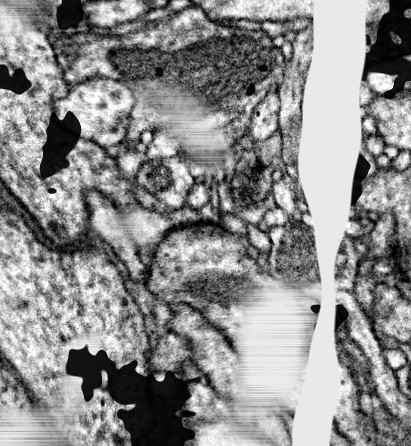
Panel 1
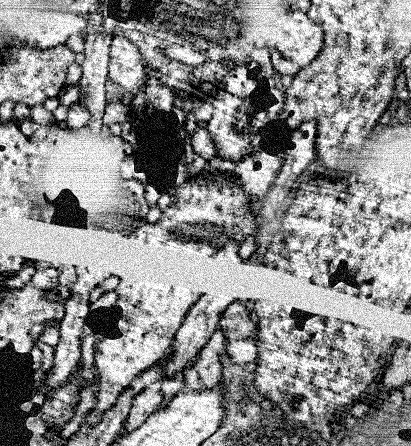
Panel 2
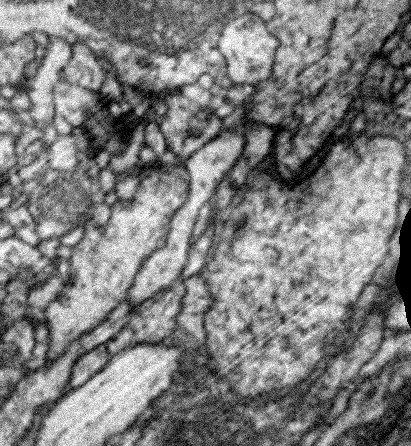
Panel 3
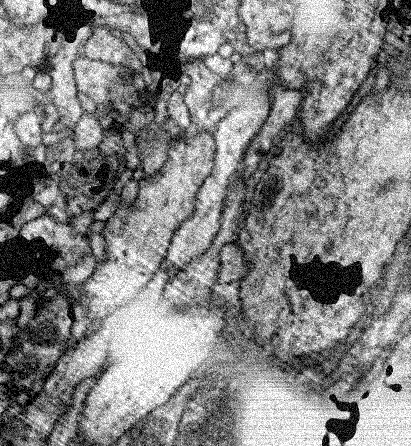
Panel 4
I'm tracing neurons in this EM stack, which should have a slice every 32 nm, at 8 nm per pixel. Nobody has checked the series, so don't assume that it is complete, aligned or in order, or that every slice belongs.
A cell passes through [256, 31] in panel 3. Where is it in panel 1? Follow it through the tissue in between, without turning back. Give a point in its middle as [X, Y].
[95, 115]

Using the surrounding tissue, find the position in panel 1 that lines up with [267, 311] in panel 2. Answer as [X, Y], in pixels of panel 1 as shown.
[135, 346]

